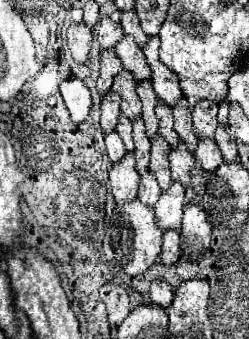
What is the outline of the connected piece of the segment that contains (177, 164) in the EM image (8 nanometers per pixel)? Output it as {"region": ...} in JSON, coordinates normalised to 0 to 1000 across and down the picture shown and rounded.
{"region":[[[723,416],[715,434],[683,445],[675,469],[683,469],[691,528],[723,534],[747,558],[747,599],[803,599],[835,510],[787,481],[779,457],[755,445],[739,416]]]}

